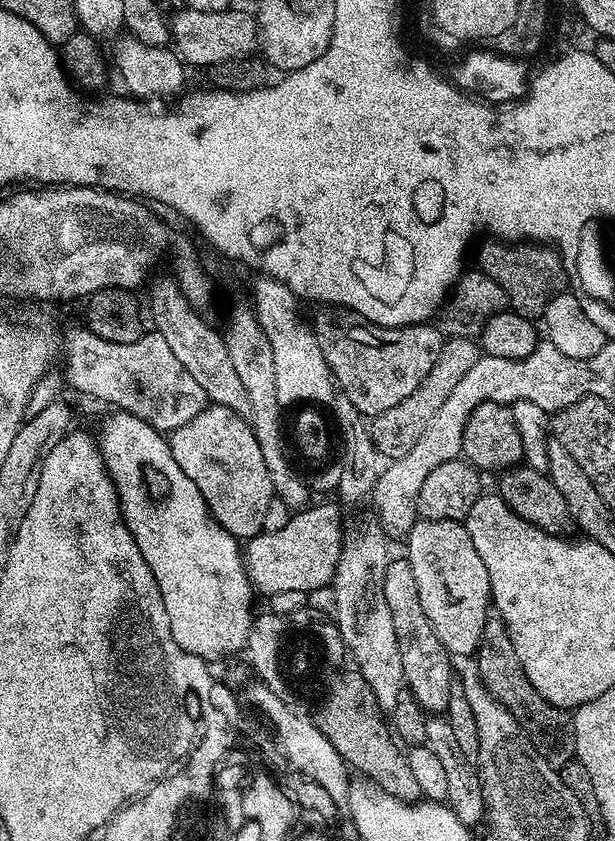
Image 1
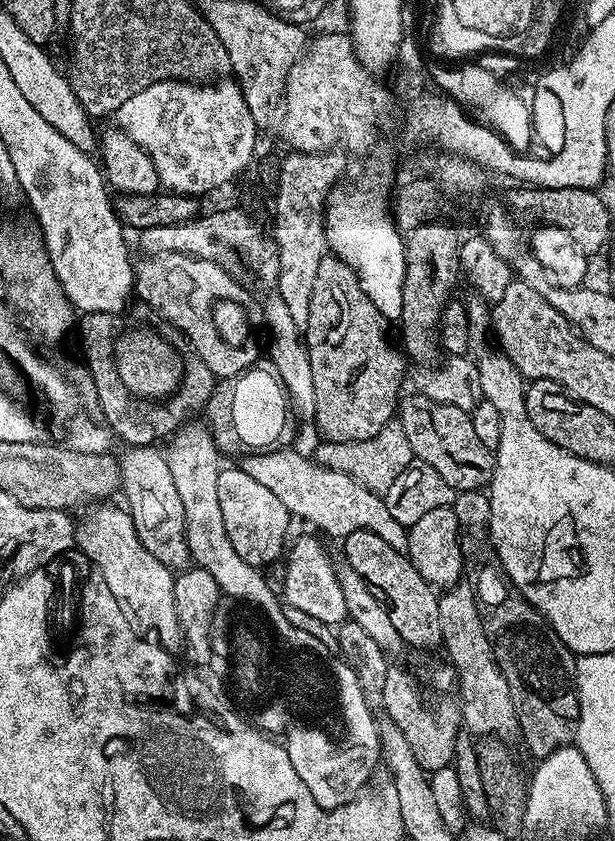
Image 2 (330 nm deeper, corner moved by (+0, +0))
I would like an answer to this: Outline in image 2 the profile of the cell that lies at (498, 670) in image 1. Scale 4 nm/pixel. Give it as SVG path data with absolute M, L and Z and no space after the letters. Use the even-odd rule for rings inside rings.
M487 491L457 492L452 503L454 514L458 518L460 544L468 544L468 552L480 560L480 567L475 569L474 587L480 601L480 617L486 630L486 638L490 638L490 646L494 650L494 658L502 670L502 678L506 678L506 686L510 686L510 698L514 698L514 710L520 723L519 735L524 736L524 744L536 755L543 758L554 754L559 748L569 747L575 741L578 722L580 721L580 693L576 686L577 657L564 645L562 638L554 634L554 630L546 622L539 610L520 591L512 585L504 575L504 568L499 564L491 564L484 560L488 552L484 552L484 524L490 526L490 502Z

